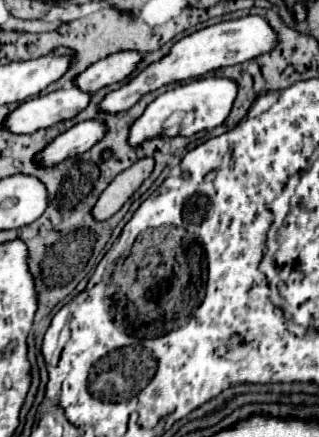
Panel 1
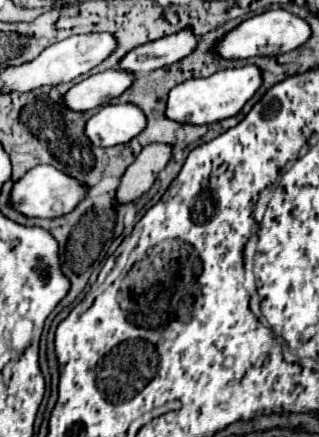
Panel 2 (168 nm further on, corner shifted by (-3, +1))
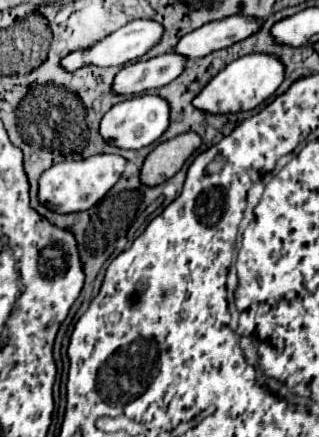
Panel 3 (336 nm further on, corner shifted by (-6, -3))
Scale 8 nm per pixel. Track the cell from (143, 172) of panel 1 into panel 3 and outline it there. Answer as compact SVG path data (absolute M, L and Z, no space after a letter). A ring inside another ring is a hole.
M182 133L170 141L160 143L152 149L152 153L146 157L140 179L144 185L160 185L172 175L176 175L186 159L198 149L198 133Z

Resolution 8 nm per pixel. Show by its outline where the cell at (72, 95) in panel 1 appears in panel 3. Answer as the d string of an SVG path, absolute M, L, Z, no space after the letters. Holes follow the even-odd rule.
M174 51L152 57L148 61L130 63L124 69L120 69L120 73L116 75L112 91L132 95L132 93L164 87L184 73L186 63L188 63L188 57Z

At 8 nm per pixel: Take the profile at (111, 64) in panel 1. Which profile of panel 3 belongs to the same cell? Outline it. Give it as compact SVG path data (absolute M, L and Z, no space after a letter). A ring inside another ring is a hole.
M232 15L224 17L220 21L212 21L202 25L200 29L184 35L178 45L174 47L176 53L184 53L188 59L204 57L212 51L230 47L238 41L244 41L246 37L260 31L264 25L258 17L246 17L246 15Z

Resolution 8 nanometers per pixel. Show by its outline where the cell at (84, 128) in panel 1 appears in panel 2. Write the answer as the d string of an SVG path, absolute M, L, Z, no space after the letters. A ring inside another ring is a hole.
M111 103L101 107L85 125L87 139L97 147L113 147L131 141L145 129L145 115L137 105Z

